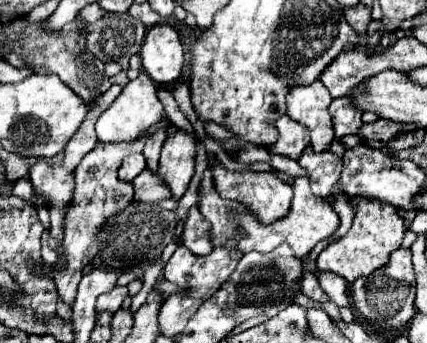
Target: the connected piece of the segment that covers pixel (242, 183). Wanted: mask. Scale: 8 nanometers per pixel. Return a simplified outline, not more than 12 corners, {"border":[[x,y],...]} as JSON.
{"border":[[210,167],[224,199],[252,205],[262,221],[288,213],[292,187],[276,171]]}

